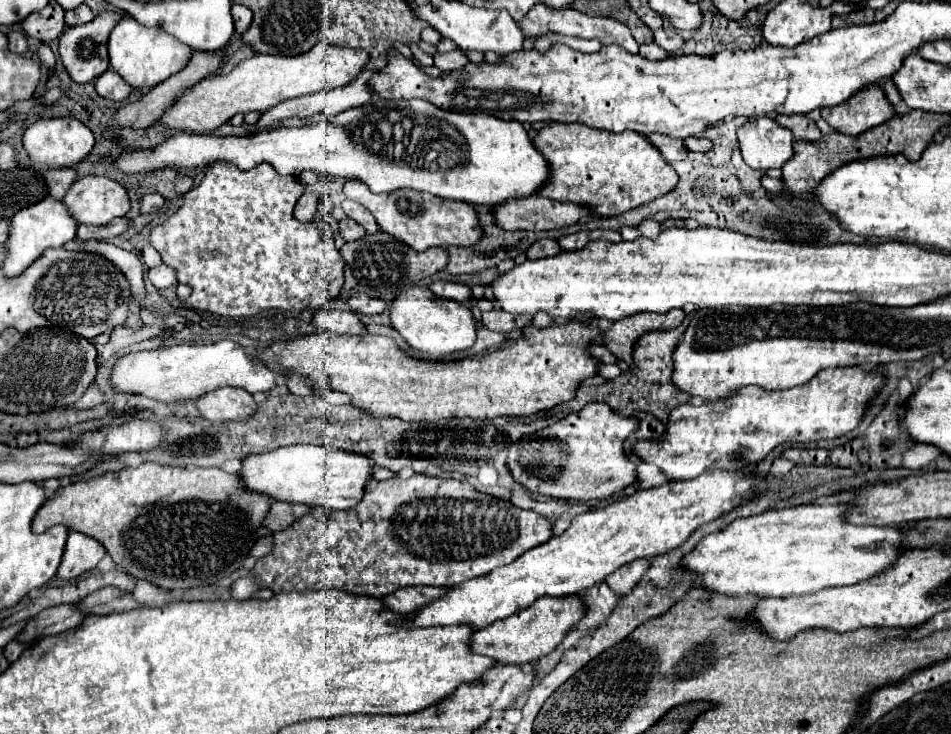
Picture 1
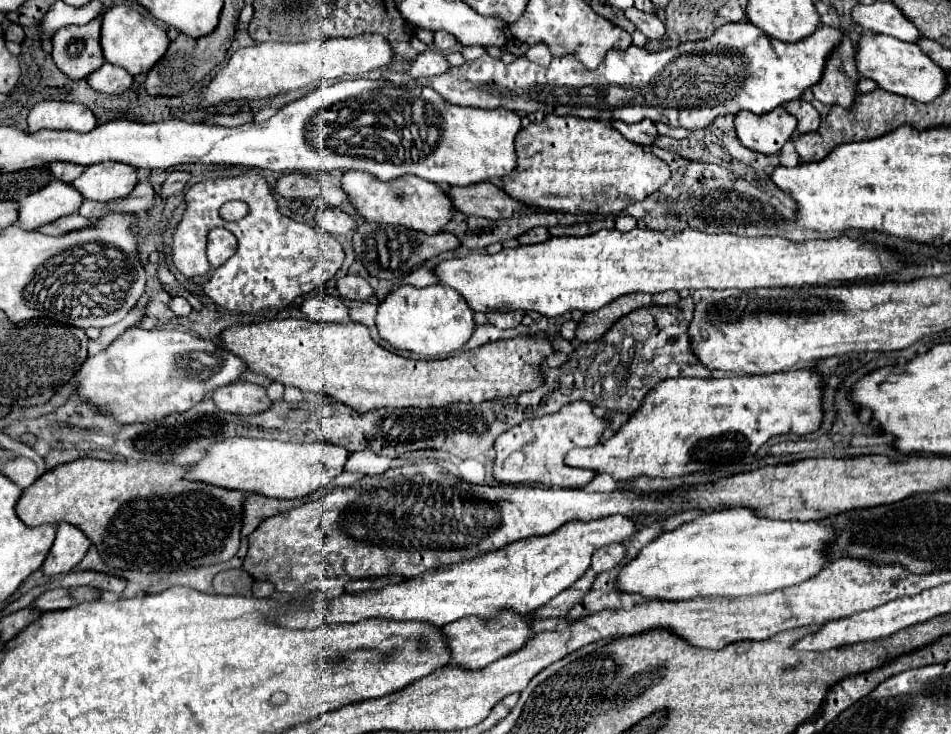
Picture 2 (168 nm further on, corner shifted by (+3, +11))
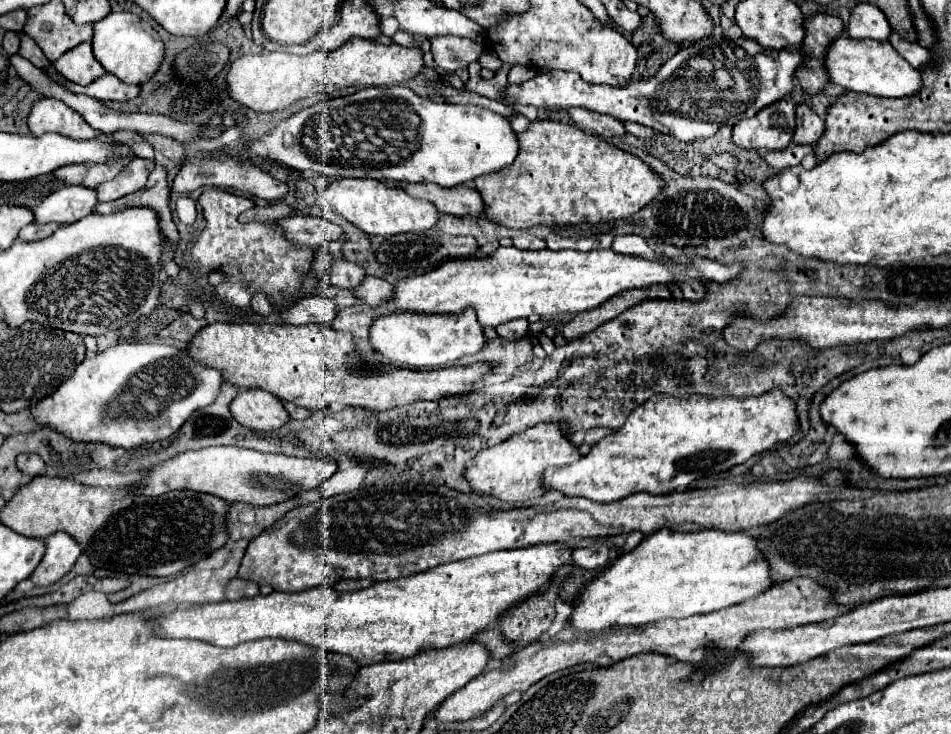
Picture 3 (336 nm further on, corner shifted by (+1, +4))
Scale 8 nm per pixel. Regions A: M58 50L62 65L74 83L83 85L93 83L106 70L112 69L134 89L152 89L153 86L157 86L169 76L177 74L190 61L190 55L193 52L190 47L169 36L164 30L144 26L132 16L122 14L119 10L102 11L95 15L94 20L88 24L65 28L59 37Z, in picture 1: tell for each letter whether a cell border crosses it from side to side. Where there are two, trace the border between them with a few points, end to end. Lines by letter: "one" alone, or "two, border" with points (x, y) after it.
A: two, border (123, 14), (107, 37), (106, 48), (108, 66), (110, 68)

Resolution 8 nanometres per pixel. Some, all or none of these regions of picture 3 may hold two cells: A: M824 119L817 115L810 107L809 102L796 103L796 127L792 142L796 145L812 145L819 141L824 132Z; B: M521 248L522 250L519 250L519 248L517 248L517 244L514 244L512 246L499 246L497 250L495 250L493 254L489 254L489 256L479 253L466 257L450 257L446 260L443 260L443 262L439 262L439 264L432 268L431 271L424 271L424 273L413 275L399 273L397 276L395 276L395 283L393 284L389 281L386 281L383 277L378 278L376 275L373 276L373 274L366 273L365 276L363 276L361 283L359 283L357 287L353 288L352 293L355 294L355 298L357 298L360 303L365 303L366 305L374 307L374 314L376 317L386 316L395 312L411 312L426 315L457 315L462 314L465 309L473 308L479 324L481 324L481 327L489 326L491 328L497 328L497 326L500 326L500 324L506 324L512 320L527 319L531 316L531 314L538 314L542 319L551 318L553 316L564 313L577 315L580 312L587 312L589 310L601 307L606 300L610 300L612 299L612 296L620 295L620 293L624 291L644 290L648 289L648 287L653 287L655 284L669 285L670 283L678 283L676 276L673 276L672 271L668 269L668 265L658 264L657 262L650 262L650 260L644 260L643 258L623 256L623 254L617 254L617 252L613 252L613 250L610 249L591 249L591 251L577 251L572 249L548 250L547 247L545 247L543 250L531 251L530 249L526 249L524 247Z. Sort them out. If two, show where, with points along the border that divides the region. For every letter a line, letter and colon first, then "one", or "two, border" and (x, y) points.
A: one
B: two, border (391, 283), (392, 295), (374, 307)

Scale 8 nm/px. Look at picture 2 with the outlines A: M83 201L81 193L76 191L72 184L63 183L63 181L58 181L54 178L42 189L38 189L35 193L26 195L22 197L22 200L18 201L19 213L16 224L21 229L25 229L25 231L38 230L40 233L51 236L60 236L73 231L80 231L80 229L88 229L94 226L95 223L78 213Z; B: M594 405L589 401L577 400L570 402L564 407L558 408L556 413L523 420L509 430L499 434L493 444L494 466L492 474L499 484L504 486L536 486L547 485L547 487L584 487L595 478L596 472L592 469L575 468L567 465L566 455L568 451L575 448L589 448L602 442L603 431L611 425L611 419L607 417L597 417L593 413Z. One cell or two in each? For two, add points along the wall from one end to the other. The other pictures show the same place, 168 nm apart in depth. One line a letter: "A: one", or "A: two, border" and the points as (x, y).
A: two, border (77, 213), (74, 212), (61, 216), (38, 230)
B: one

